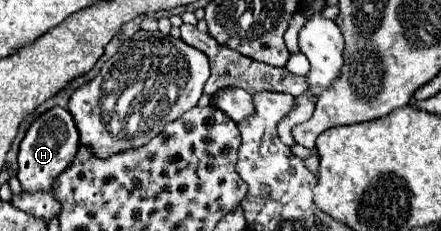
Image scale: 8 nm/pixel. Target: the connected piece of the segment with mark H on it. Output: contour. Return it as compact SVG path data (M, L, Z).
M53 107L45 111L27 131L25 139L19 145L19 183L25 193L51 191L57 175L65 171L79 149L79 133L75 129L73 117L63 107Z

